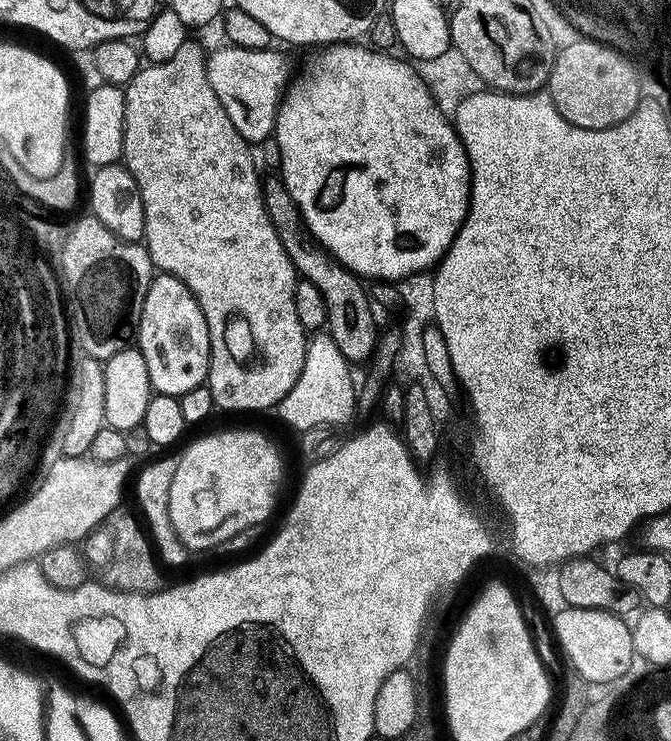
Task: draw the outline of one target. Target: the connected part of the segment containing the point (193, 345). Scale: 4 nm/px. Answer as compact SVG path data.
M160 274L153 279L150 294L146 294L146 306L142 306L138 347L142 358L146 358L146 366L150 370L153 393L185 398L184 396L207 385L212 365L210 326L206 322L206 314L202 314L202 306L198 298L194 298L194 294L178 278Z

